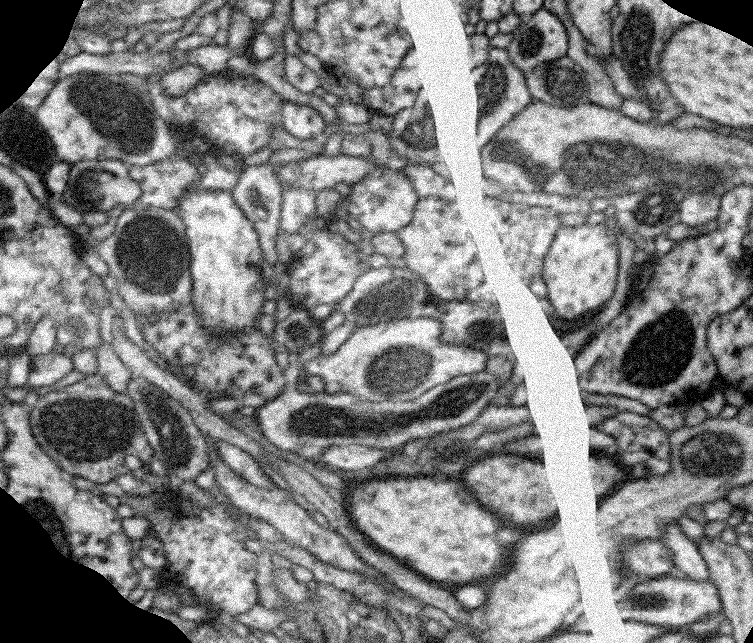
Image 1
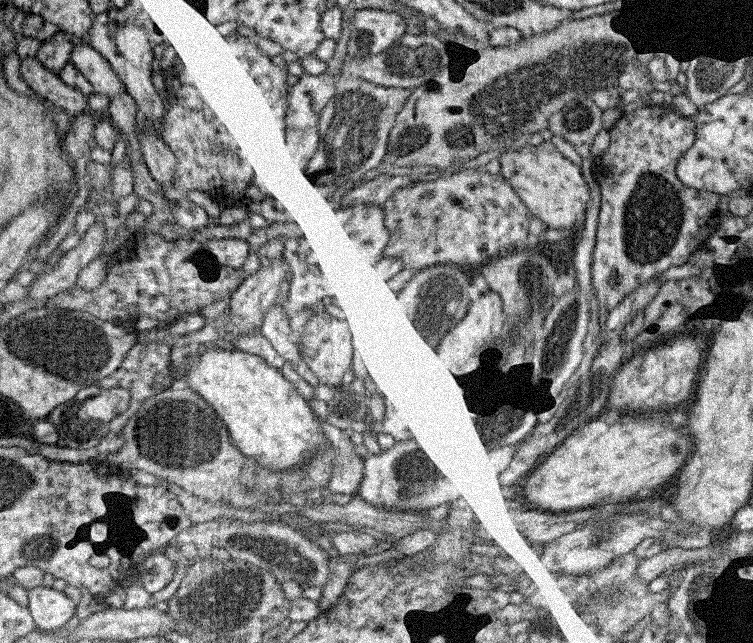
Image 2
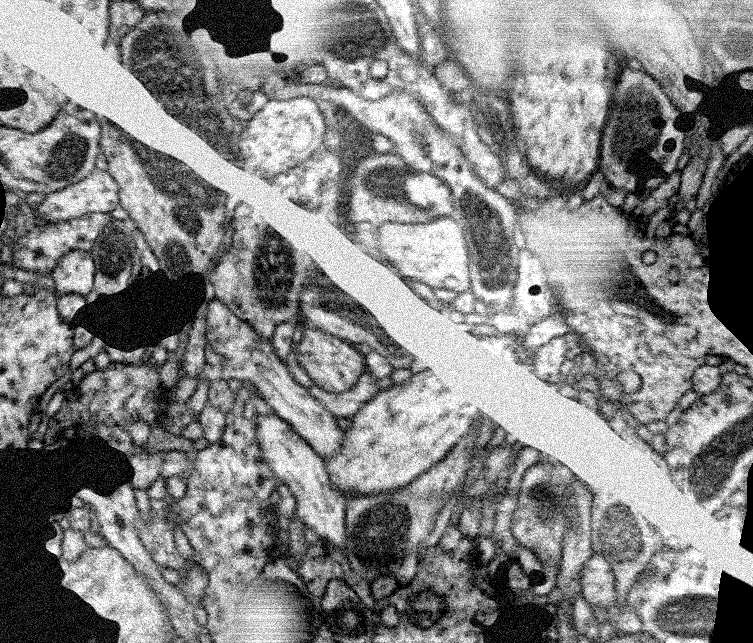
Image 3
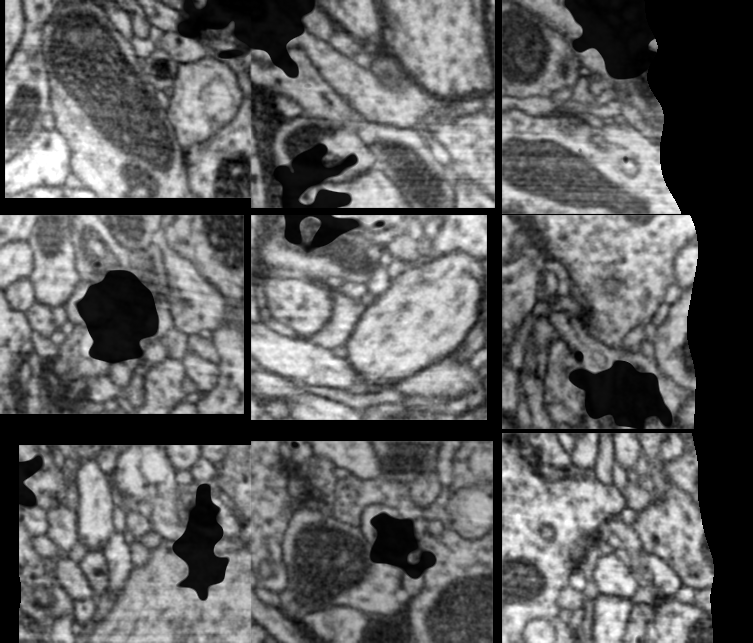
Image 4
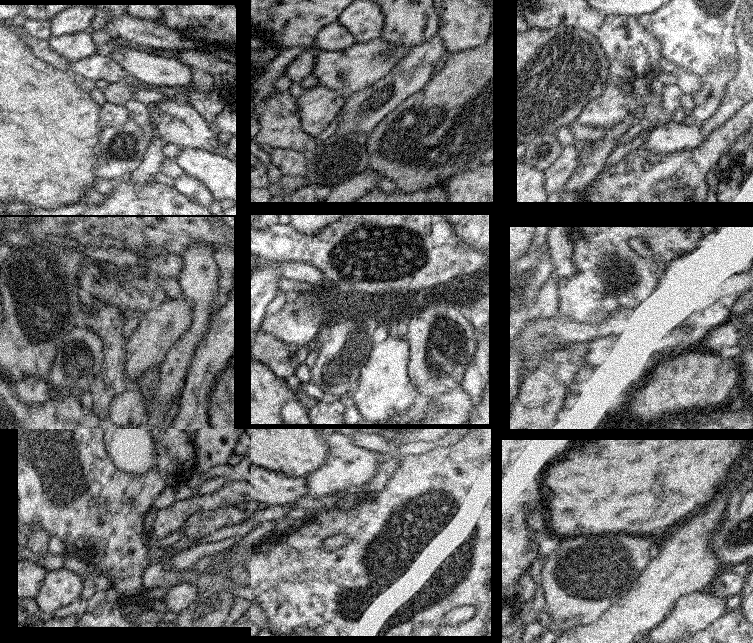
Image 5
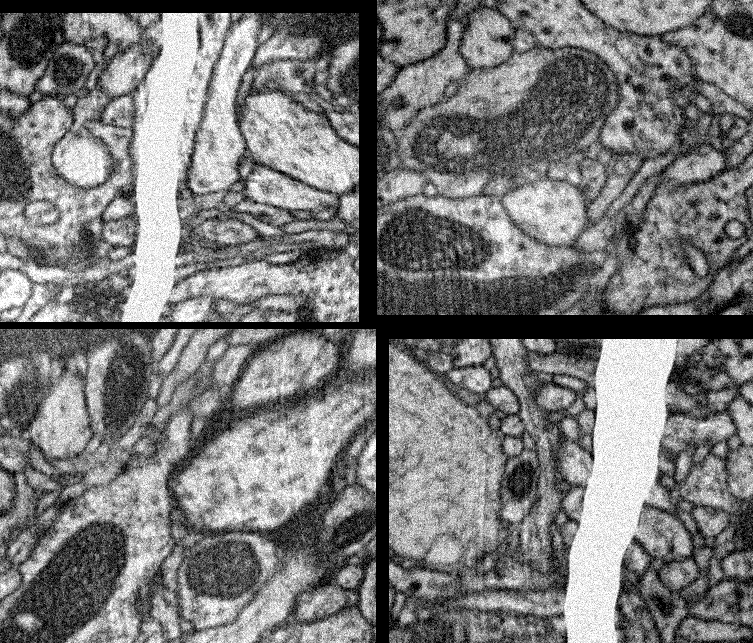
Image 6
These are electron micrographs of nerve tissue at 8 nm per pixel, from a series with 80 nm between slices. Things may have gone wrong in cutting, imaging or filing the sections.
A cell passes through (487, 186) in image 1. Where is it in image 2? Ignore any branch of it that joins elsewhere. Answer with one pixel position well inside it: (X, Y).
(382, 189)

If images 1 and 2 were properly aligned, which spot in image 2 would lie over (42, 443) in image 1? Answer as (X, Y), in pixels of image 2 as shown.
(195, 639)

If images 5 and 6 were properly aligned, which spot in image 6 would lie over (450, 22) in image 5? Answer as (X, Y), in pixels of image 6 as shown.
(468, 39)

